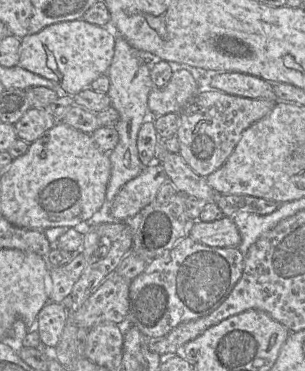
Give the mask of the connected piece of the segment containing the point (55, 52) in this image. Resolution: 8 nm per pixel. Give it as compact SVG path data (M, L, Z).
M76 19L51 24L21 39L18 66L57 82L62 94L74 96L107 73L114 56L116 34L103 27Z

